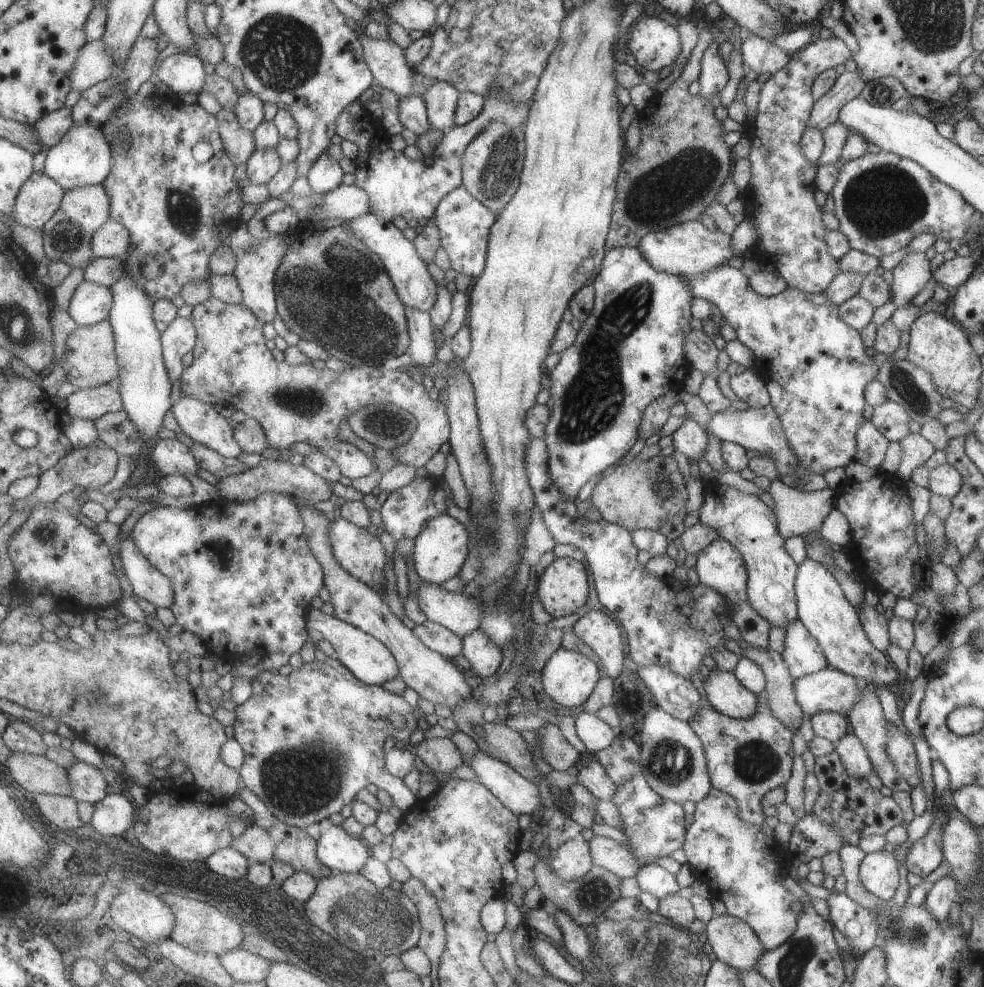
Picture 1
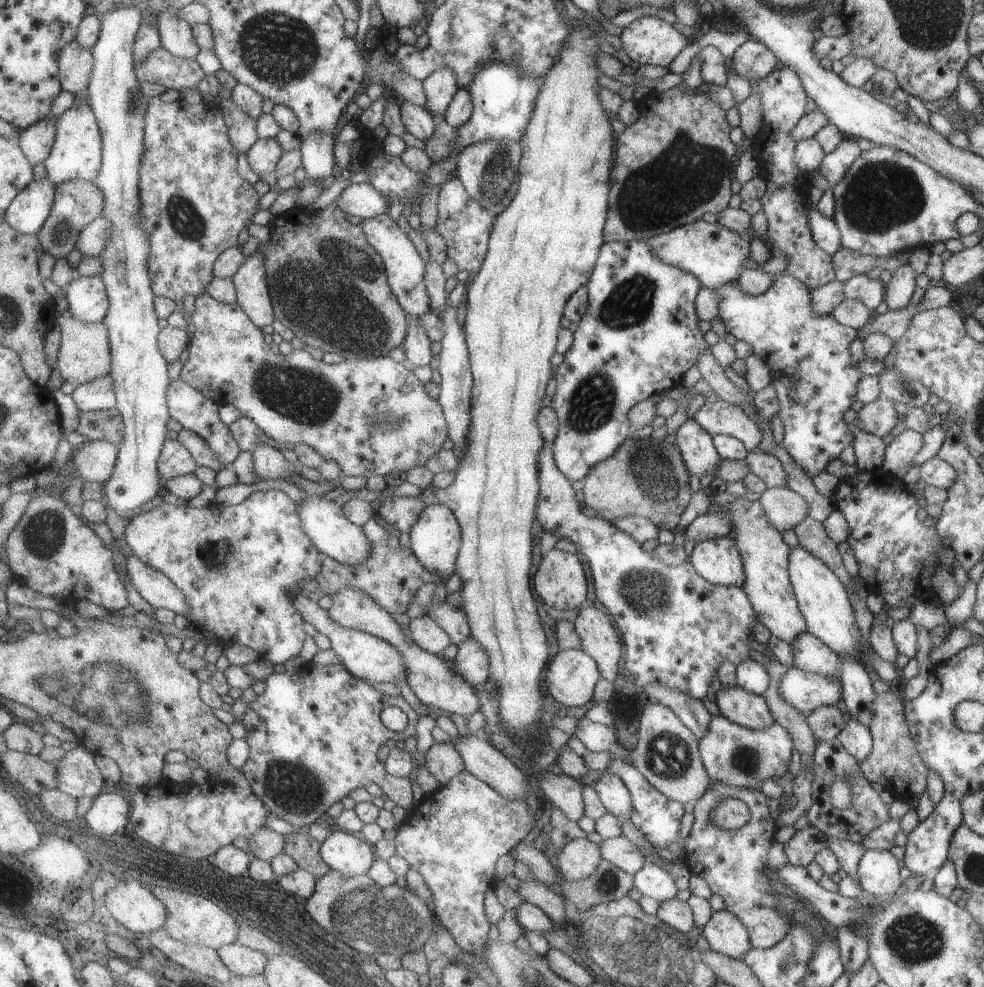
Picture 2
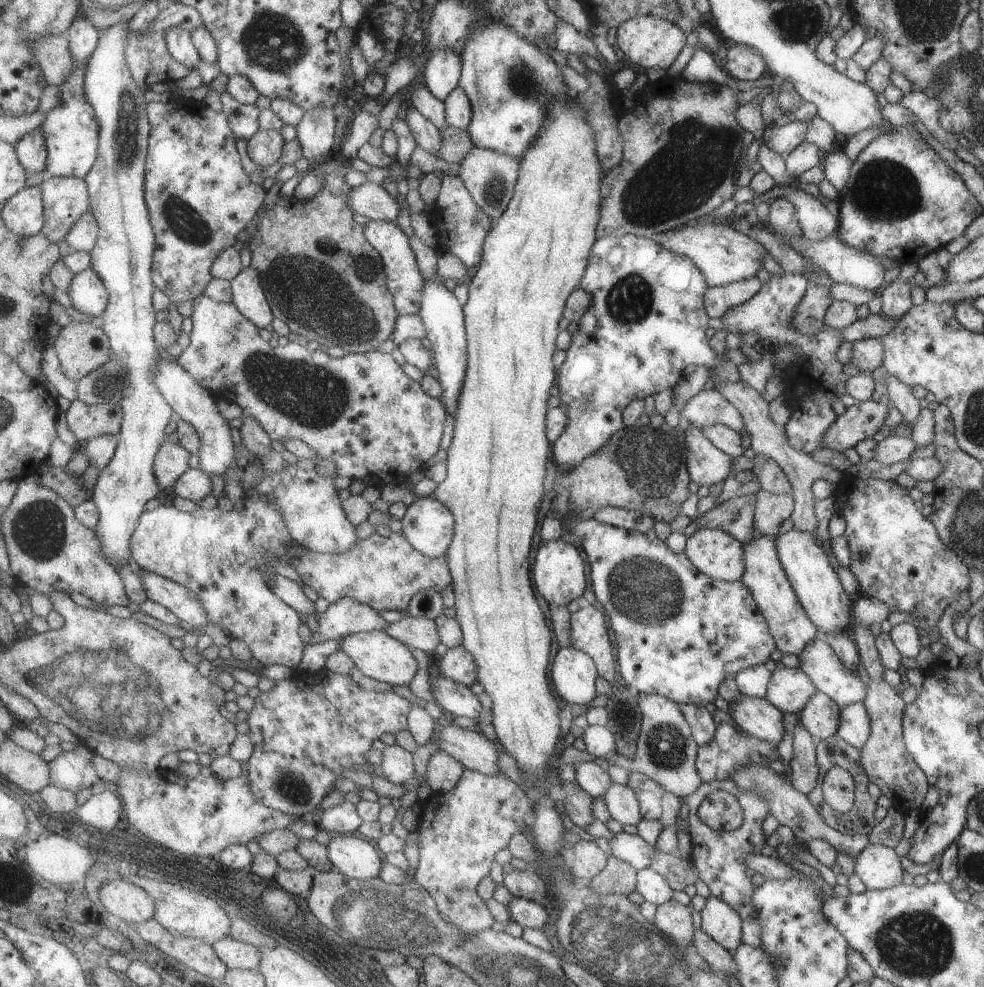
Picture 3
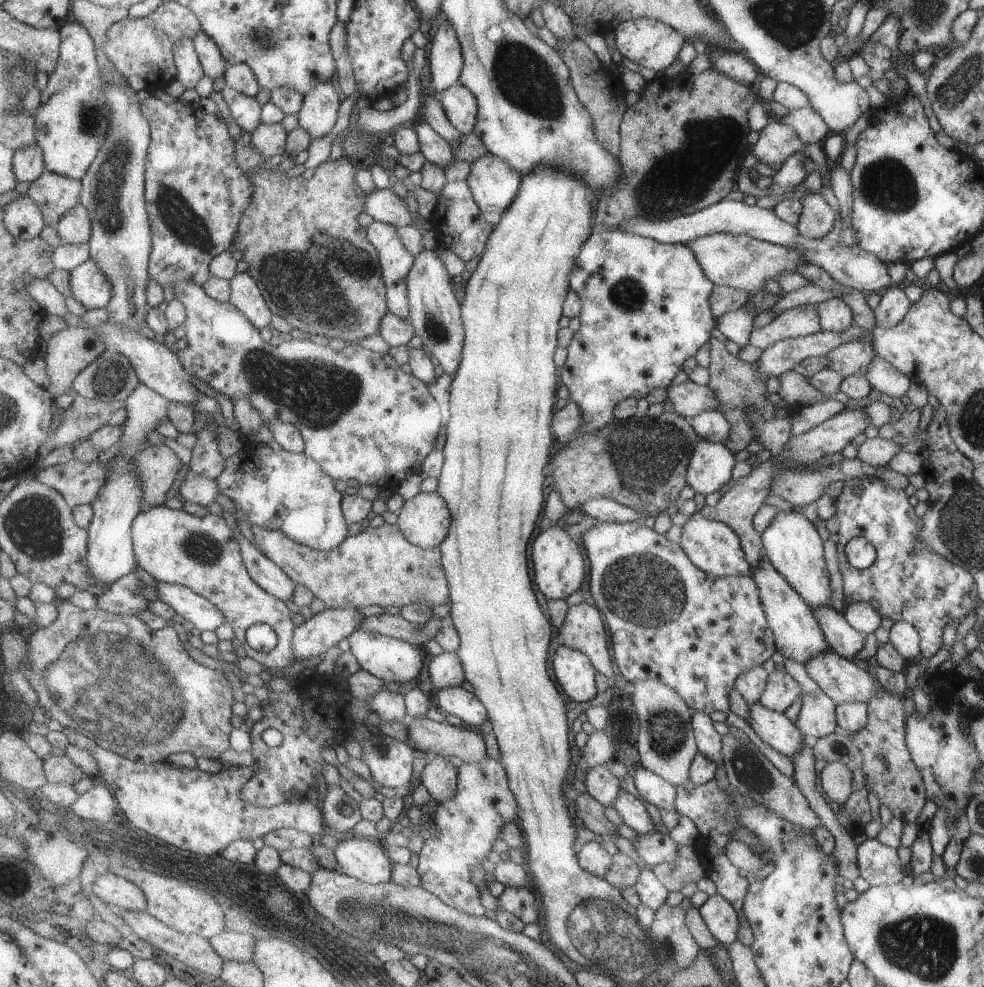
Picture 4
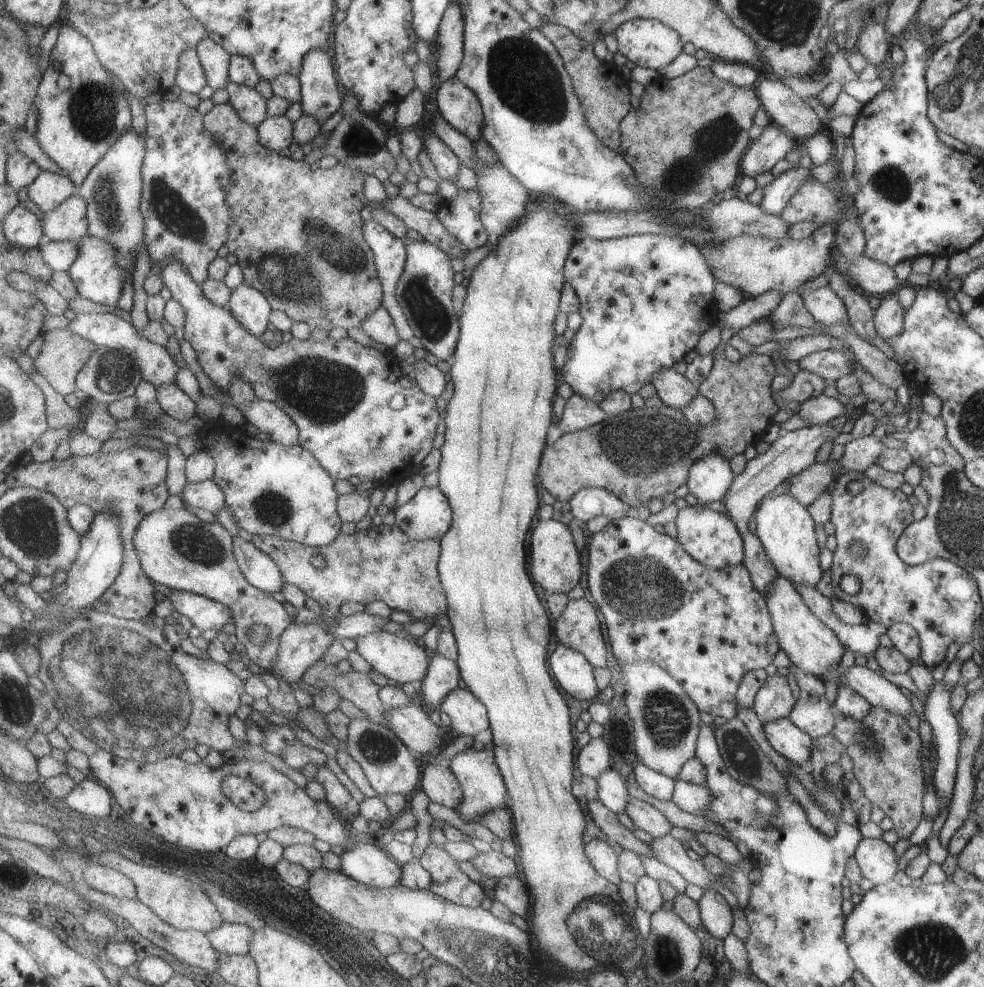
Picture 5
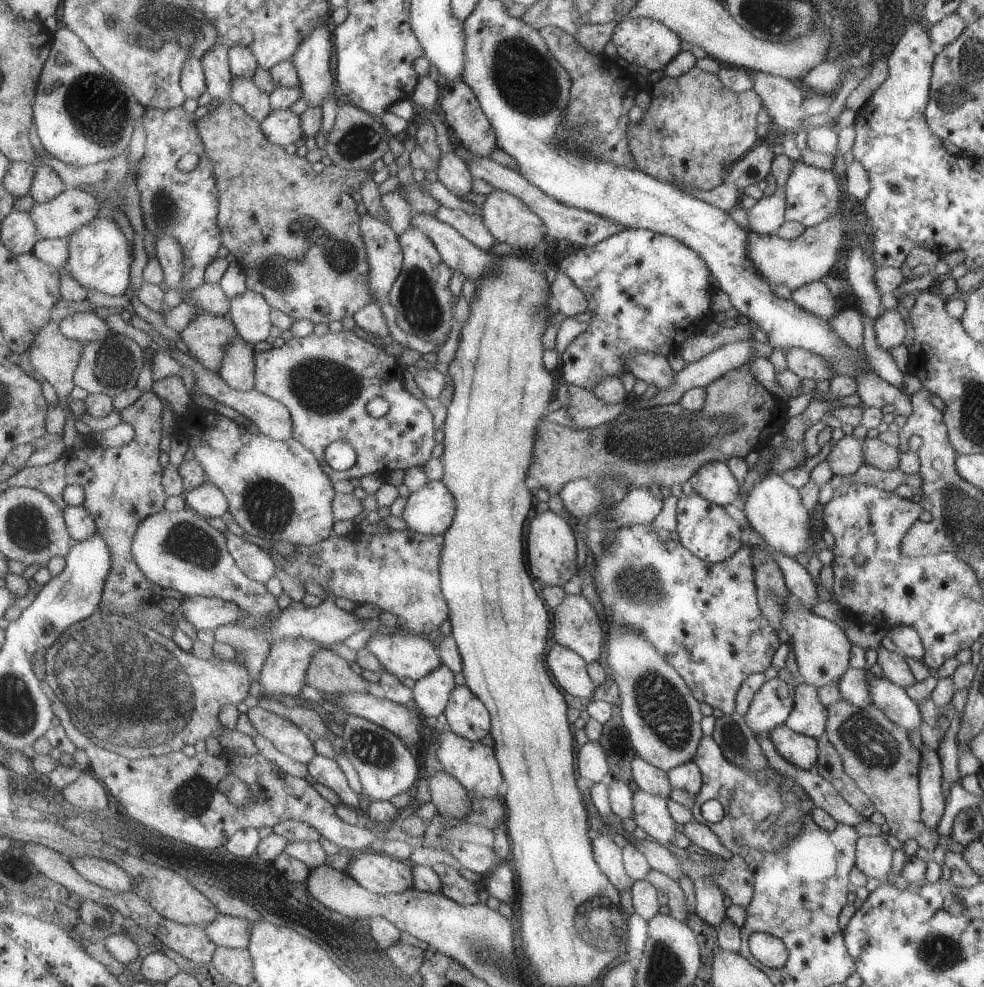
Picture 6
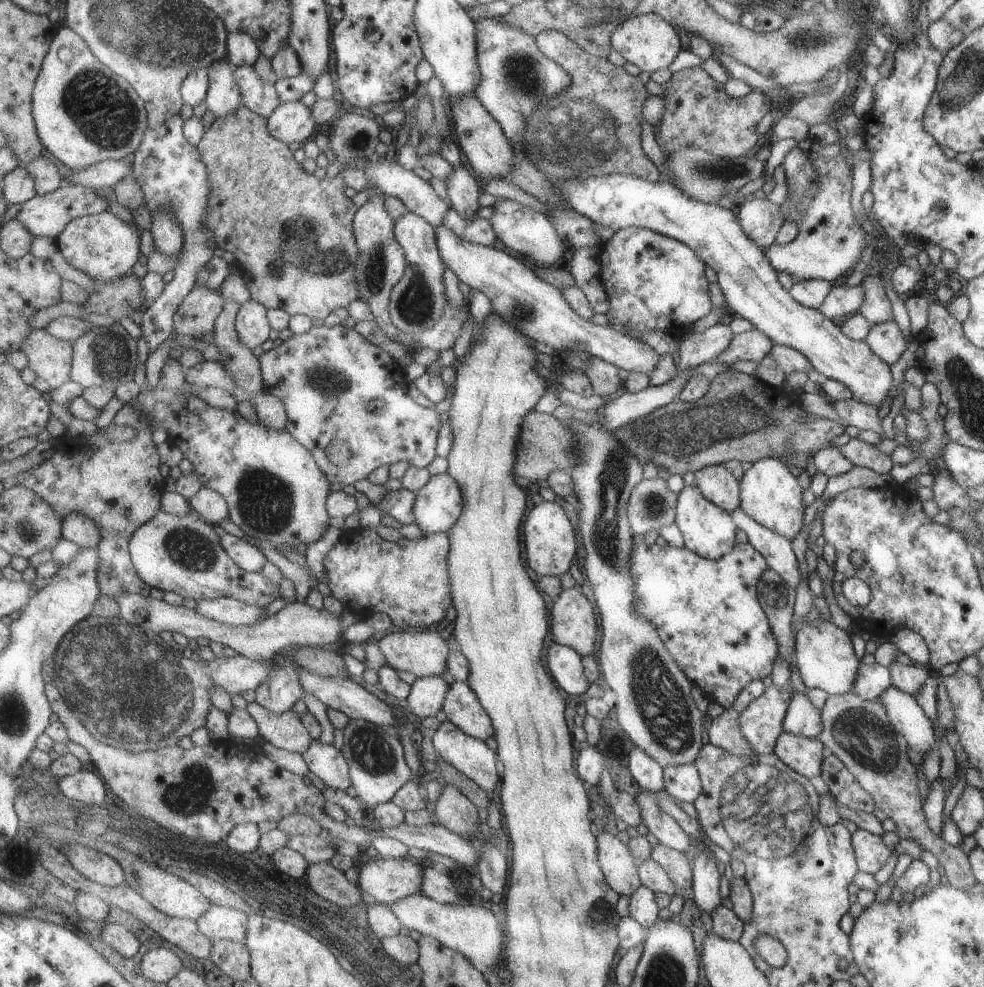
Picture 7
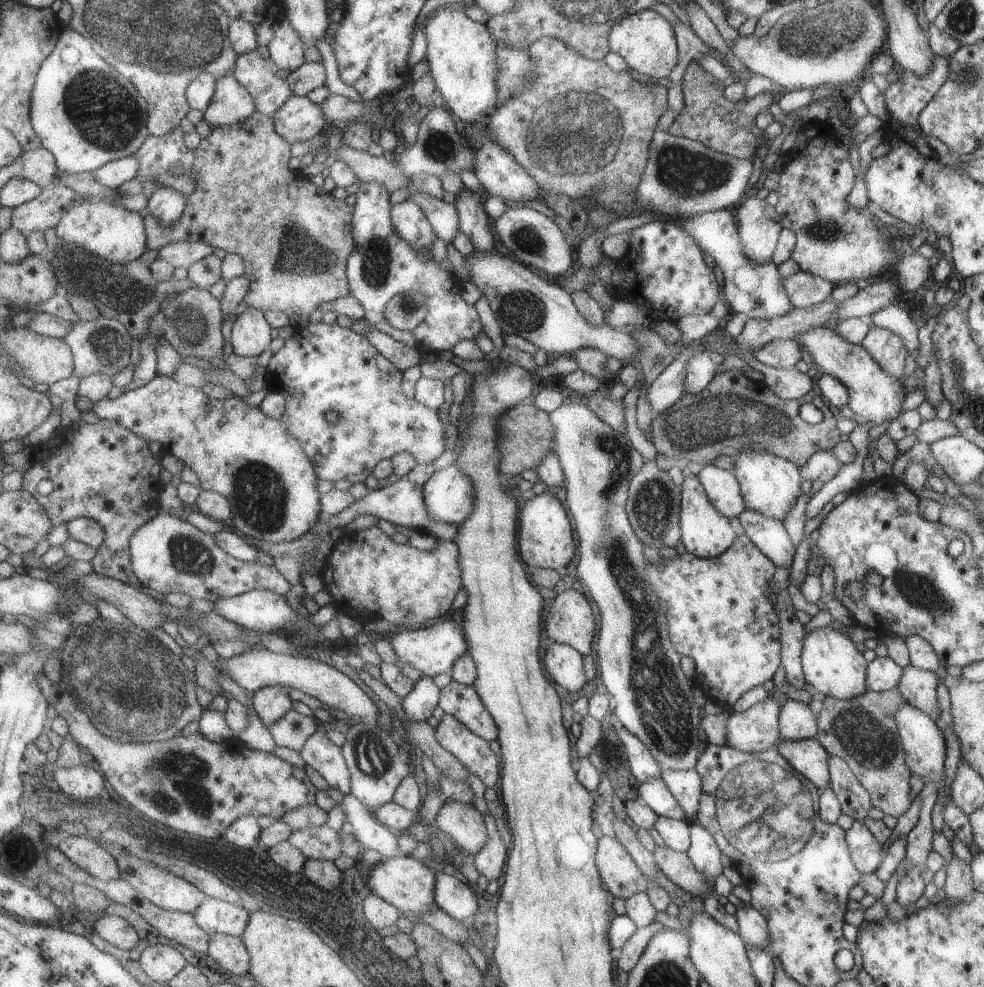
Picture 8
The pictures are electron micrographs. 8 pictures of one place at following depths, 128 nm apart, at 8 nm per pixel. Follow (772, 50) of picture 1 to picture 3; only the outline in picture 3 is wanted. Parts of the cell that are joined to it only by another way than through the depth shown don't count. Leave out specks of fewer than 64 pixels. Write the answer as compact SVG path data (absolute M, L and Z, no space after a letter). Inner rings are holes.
M744 44L728 47L726 72L732 78L742 81L756 81L768 73L762 56Z

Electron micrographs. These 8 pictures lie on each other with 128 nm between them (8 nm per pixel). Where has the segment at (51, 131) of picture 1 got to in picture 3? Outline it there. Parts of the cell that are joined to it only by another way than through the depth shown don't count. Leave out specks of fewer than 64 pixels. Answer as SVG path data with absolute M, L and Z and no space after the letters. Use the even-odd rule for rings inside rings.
M42 127L30 132L24 140L17 142L16 146L20 160L28 170L28 176L39 172L48 173L49 148Z

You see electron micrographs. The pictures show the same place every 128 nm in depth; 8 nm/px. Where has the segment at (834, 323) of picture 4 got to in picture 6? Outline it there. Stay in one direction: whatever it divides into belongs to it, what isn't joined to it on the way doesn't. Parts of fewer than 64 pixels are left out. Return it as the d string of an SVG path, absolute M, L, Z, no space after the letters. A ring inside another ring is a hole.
M814 281L792 291L791 299L817 317L831 319L836 312L835 294L822 281Z

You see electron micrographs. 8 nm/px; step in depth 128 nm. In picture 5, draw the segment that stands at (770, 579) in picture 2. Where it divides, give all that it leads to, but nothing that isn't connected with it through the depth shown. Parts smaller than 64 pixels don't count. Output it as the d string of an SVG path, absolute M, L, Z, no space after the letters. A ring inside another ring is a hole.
M778 576L778 580L768 584L768 588L766 588L765 600L780 649L788 654L788 658L790 658L794 667L800 668L801 671L808 672L812 676L819 677L828 668L840 664L846 648L836 638L836 634L812 614L802 598L796 592L792 582L784 576Z

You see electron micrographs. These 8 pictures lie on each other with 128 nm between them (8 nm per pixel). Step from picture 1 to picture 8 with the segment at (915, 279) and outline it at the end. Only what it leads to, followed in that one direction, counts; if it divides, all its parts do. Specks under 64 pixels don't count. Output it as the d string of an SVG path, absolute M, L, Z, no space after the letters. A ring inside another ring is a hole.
M874 325L860 342L870 356L890 375L900 380L908 350L902 339L891 330Z

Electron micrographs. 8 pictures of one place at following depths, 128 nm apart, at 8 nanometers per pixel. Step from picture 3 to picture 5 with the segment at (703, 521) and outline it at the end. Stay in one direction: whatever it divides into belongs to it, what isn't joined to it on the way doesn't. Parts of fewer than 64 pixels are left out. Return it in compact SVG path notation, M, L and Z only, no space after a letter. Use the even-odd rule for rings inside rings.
M824 424L824 426L808 426L785 434L782 433L764 454L758 454L753 460L747 462L744 472L735 476L732 486L724 494L724 500L721 500L726 506L726 515L732 518L732 522L736 524L736 528L738 528L738 532L742 536L745 549L743 564L750 574L752 584L760 594L764 595L764 598L766 598L768 584L778 580L780 574L766 556L766 550L764 550L760 538L750 532L748 528L749 521L756 512L760 500L771 495L775 488L787 479L797 476L806 468L813 466L816 463L818 450L822 448L822 444L826 444L828 440L834 441L834 438L840 432L841 430L838 428L834 428L830 424Z

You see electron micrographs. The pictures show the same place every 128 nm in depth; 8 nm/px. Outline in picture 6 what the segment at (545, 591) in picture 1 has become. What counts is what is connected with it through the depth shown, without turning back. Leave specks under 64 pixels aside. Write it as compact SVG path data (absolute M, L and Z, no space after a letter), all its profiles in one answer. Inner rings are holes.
M548 511L532 520L530 532L530 564L532 574L546 584L555 587L566 586L580 570L578 570L578 540L574 528L568 524L566 518Z

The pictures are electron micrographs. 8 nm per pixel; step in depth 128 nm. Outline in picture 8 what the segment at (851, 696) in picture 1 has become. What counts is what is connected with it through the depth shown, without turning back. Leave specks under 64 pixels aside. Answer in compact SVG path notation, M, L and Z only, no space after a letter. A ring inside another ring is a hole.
M773 696L748 708L747 711L732 712L727 722L727 744L745 753L763 753L781 740L779 731L780 701Z

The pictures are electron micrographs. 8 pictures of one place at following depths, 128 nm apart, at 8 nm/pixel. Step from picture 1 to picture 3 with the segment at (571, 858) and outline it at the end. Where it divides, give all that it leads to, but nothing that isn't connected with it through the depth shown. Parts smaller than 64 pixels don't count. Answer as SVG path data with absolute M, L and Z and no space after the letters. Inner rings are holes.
M582 841L575 847L575 860L574 865L570 867L570 872L579 880L588 883L606 868L608 858L609 855L595 842Z

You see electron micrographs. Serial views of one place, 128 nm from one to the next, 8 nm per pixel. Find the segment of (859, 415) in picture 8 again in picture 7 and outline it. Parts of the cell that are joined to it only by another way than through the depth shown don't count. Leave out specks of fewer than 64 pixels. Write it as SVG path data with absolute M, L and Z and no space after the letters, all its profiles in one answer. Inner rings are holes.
M612 173L610 175L598 175L598 176L589 176L589 177L574 177L573 179L568 179L560 188L556 186L560 192L562 192L562 198L567 202L568 205L578 209L580 214L586 215L590 220L593 220L598 225L610 226L614 230L619 231L620 229L626 227L640 227L643 229L650 229L654 232L659 232L664 236L679 240L689 246L694 252L700 257L700 260L703 260L712 270L717 272L718 283L722 289L723 294L725 295L726 308L731 312L734 312L736 315L740 314L742 318L749 320L753 326L758 329L760 332L763 332L771 341L773 345L782 345L787 347L795 348L797 351L802 352L806 358L813 364L813 368L816 369L819 373L827 377L828 379L836 379L842 384L845 384L853 392L853 398L860 401L864 404L869 404L874 407L880 407L881 402L883 402L892 388L892 374L890 372L890 365L885 363L879 356L874 354L874 351L868 346L868 343L864 341L855 341L851 338L848 338L842 331L839 325L839 322L830 320L827 316L824 316L818 309L811 309L805 307L803 304L796 302L792 296L790 296L789 291L787 291L781 284L778 278L778 273L772 268L770 261L764 256L764 253L761 251L761 248L753 242L753 240L742 230L741 224L739 223L739 218L736 217L736 214L732 212L731 209L725 209L716 203L705 203L696 200L695 198L689 197L682 189L679 189L676 185L673 185L668 181L652 182L646 180L642 177L637 177L636 175L626 175L624 173Z

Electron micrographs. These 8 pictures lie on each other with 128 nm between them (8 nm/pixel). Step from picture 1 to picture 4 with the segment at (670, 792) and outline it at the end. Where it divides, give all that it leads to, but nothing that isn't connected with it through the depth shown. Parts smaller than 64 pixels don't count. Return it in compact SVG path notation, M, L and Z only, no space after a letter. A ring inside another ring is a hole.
M658 678L636 680L630 687L630 696L640 719L636 750L640 754L641 767L662 776L663 780L674 787L686 784L690 779L692 760L698 754L692 725L692 708L674 688L662 684Z

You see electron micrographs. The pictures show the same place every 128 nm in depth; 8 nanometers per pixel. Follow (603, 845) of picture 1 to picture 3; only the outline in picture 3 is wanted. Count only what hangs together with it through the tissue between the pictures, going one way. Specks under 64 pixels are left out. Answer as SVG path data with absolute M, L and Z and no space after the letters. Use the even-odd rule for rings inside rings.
M624 832L616 834L609 843L612 848L611 855L628 862L637 872L650 866L652 856L658 850L656 844L648 844L640 836Z

